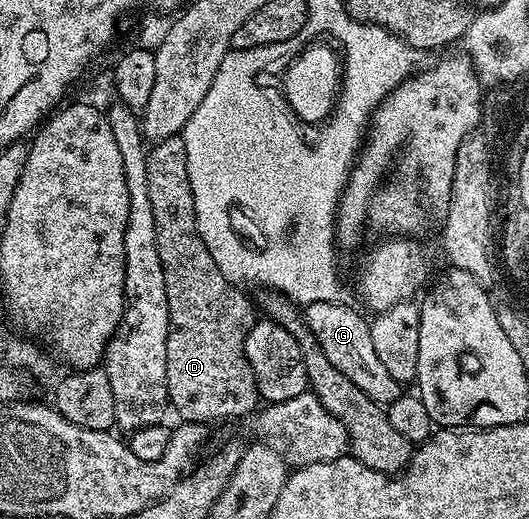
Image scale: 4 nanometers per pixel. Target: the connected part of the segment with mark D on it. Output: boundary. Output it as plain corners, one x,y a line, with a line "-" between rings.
180,134
169,136
166,139
158,139
148,148
147,154
147,181
151,193
151,209
155,209
155,237
159,245
159,257
163,261
163,277
167,281
167,309
169,310
169,336
167,337
167,385
169,386
169,402
172,410
181,414
180,418
187,423
203,423
212,425
216,419
237,419
240,415
252,416
259,407
259,396
257,394
257,378
251,369
251,365
245,356
245,342
247,333
253,328
255,322
255,303
241,292
238,284
231,283
229,278
222,273
219,265
215,265
215,257
207,249
203,237
197,228
197,214
195,213
195,201
189,184
187,173
187,153
185,152
185,140

